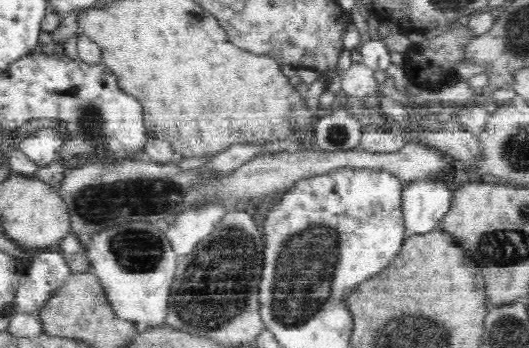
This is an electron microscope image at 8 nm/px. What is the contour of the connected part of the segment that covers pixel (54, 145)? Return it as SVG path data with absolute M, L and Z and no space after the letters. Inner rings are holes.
M40 128L25 137L18 149L36 162L40 167L59 159L59 153L64 145L64 139L54 128Z

